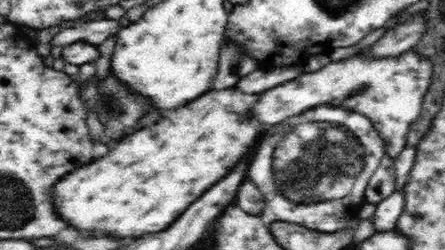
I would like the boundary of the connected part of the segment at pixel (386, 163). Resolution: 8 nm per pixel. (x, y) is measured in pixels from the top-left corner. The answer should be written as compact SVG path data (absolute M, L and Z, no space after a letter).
M388 155L381 158L378 168L370 177L365 190L365 200L377 205L395 190L395 159Z

